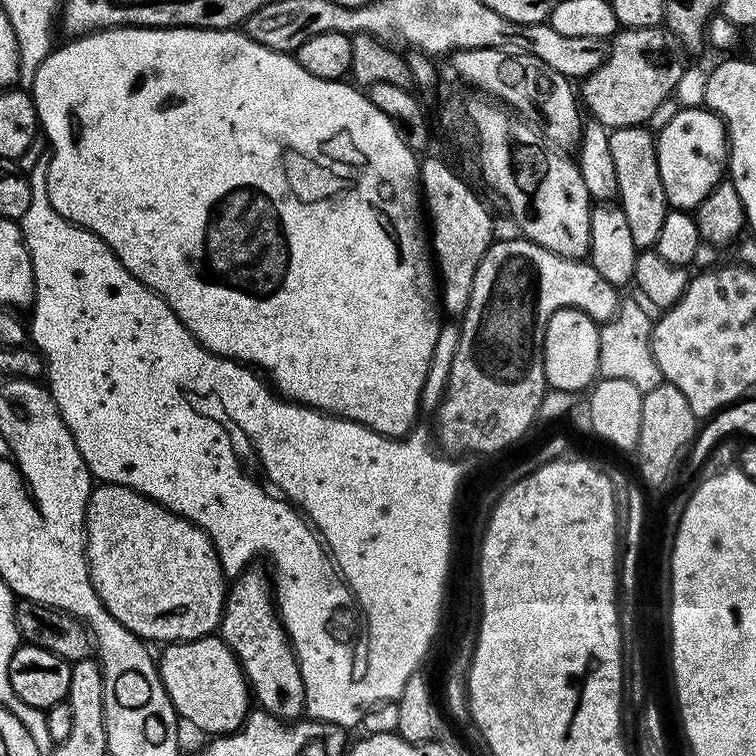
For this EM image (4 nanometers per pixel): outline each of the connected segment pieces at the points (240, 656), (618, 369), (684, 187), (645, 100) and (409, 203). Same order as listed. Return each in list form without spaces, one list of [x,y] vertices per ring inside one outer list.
[[[256,567],[245,568],[227,589],[218,635],[236,655],[255,703],[257,700],[260,703],[257,705],[271,716],[285,722],[295,722],[306,712],[302,674],[296,661],[296,651],[288,641],[288,634],[276,610],[269,573]]]
[[[634,300],[624,301],[617,307],[611,320],[605,321],[599,334],[599,375],[603,379],[623,378],[634,383],[640,392],[649,392],[663,383],[663,376],[654,362],[651,333],[651,315]]]
[[[681,107],[664,125],[656,136],[656,157],[658,174],[662,174],[662,190],[666,190],[669,205],[676,210],[695,210],[714,190],[714,186],[725,179],[728,166],[728,133],[724,131],[724,122],[707,107]]]
[[[663,27],[617,31],[602,66],[583,77],[584,85],[579,85],[578,96],[587,115],[608,130],[647,125],[647,120],[675,93],[686,67],[684,54],[685,49]]]
[[[109,28],[97,30],[91,34],[85,34],[79,38],[72,38],[64,44],[49,52],[48,56],[38,66],[34,82],[30,86],[32,101],[36,103],[36,113],[40,119],[40,128],[48,135],[52,143],[52,152],[48,156],[48,177],[46,178],[46,190],[50,198],[50,206],[62,218],[66,218],[72,224],[93,232],[106,246],[112,248],[115,259],[120,261],[120,266],[130,270],[134,278],[138,278],[152,292],[164,299],[174,310],[174,314],[190,330],[190,334],[204,348],[211,350],[215,356],[224,356],[227,360],[239,360],[241,364],[247,364],[261,373],[268,372],[267,379],[271,387],[279,395],[295,400],[297,404],[305,404],[307,408],[314,408],[330,416],[340,416],[344,420],[352,420],[355,424],[365,424],[370,430],[374,430],[380,436],[403,437],[407,436],[413,425],[416,424],[420,413],[420,395],[423,383],[426,382],[426,374],[430,368],[431,355],[434,354],[435,342],[438,340],[442,327],[442,303],[441,293],[438,291],[438,272],[434,267],[434,256],[430,251],[430,236],[426,231],[425,221],[422,218],[422,195],[420,185],[420,165],[417,153],[411,152],[398,138],[398,130],[394,130],[394,122],[378,110],[368,101],[367,95],[359,87],[348,82],[339,80],[323,80],[314,78],[291,55],[275,52],[258,42],[254,42],[249,36],[245,36],[240,30],[225,30],[223,28]]]

